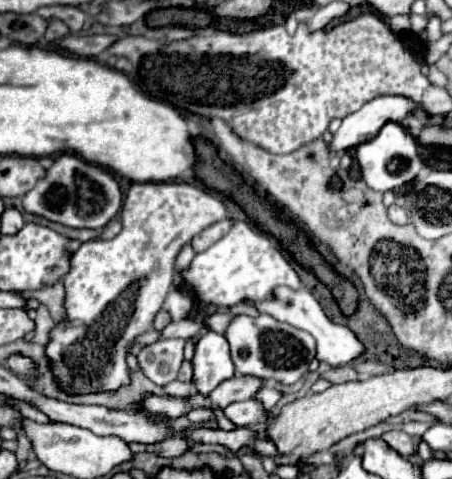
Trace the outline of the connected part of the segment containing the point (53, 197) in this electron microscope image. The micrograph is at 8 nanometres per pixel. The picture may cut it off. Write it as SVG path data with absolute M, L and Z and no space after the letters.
M61 154L47 170L45 180L39 180L35 188L23 196L25 212L43 216L69 228L103 228L117 216L121 202L121 190L115 178L75 154Z

